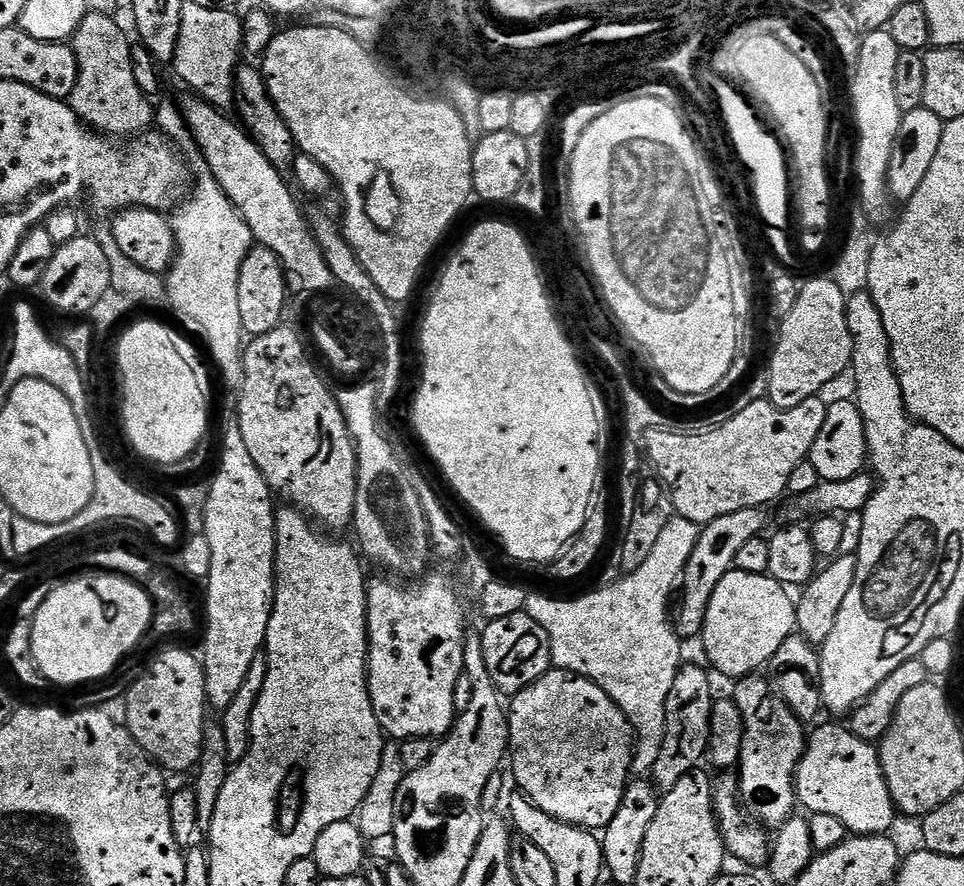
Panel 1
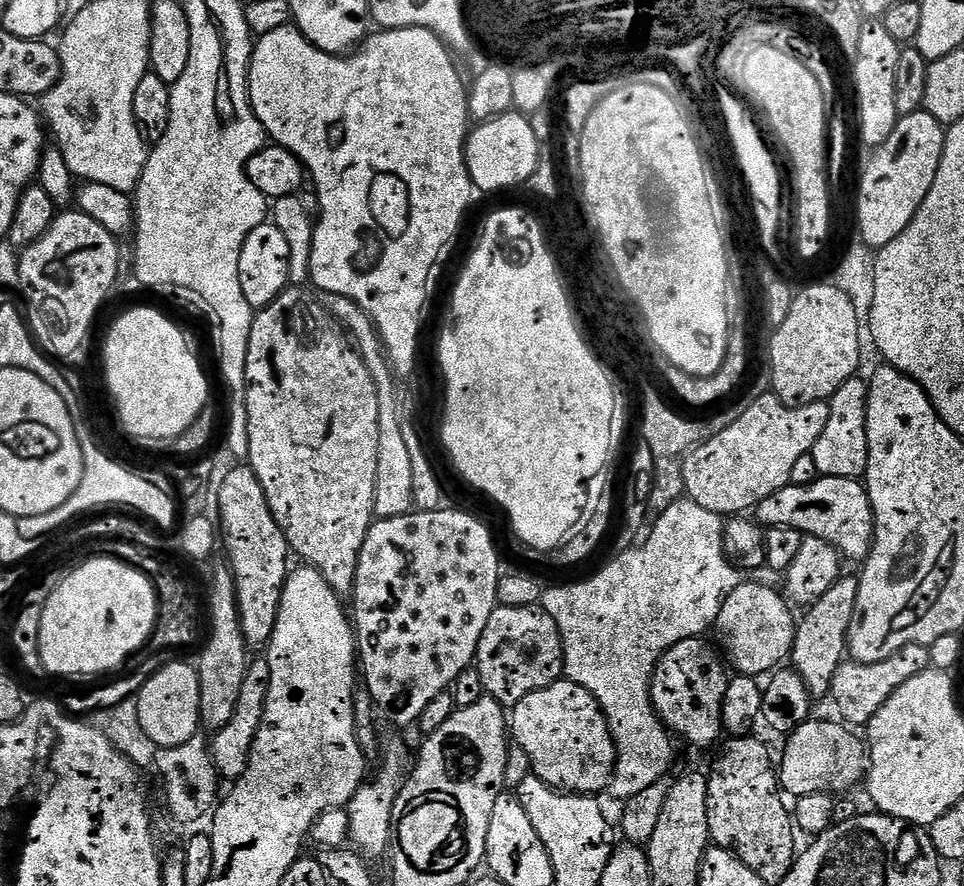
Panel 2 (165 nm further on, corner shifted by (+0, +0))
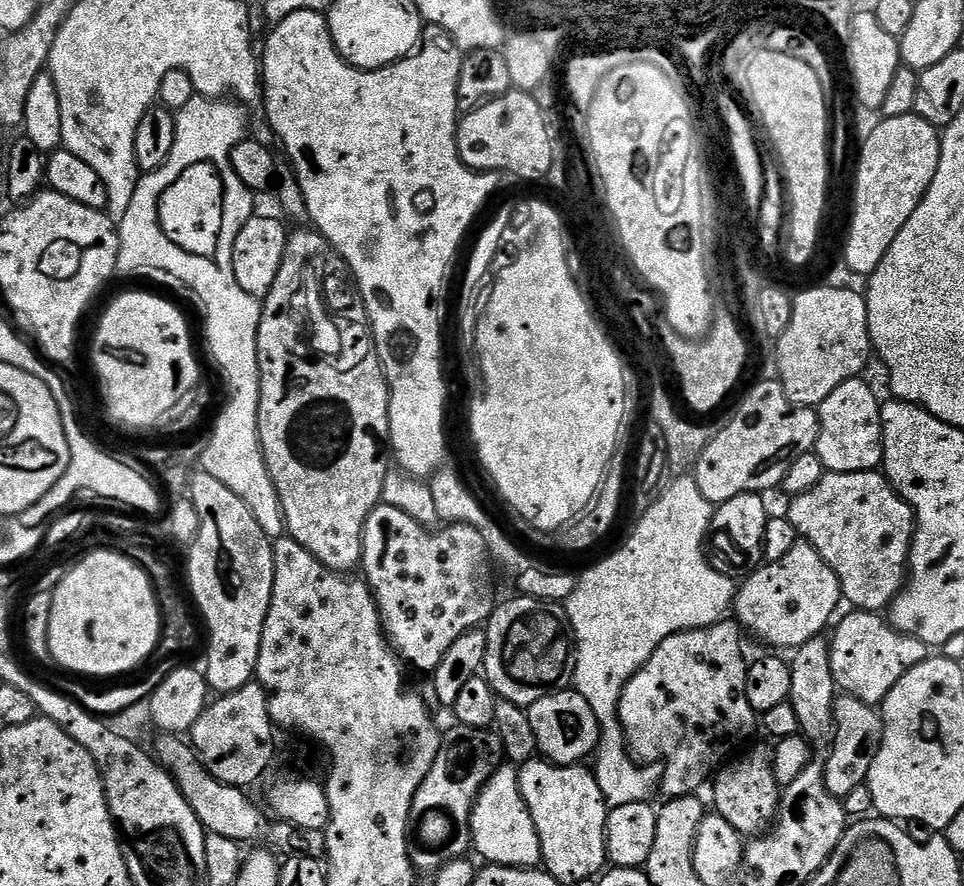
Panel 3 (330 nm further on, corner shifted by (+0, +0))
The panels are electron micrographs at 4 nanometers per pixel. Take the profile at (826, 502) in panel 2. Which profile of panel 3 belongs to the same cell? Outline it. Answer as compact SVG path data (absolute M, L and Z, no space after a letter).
M877 470L874 472L829 472L825 471L824 476L817 482L814 487L800 495L791 497L792 505L786 509L786 515L789 522L794 526L797 537L803 538L808 543L814 546L814 550L818 550L818 554L822 554L822 558L830 566L830 570L836 572L836 576L840 579L840 591L843 599L852 603L853 609L862 612L879 612L883 613L885 609L891 605L896 596L901 592L906 583L908 571L908 555L912 549L912 535L916 532L916 513L913 512L911 506L907 504L901 496L893 490L888 477L883 471Z

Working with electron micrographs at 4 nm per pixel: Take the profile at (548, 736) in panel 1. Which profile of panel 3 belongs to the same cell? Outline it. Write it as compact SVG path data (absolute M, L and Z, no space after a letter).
M574 690L555 692L546 698L538 698L531 708L527 709L530 726L537 738L537 749L543 759L553 764L580 764L595 753L600 744L600 727L590 702Z

